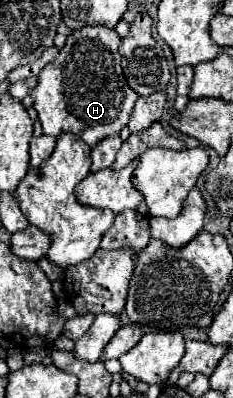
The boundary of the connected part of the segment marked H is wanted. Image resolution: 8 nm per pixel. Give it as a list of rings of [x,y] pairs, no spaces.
[[[97,25],[83,27],[79,31],[73,31],[67,37],[63,49],[59,51],[59,57],[55,61],[51,61],[51,65],[45,65],[45,69],[37,77],[37,87],[31,89],[33,107],[39,115],[45,135],[57,137],[59,133],[67,131],[67,133],[79,135],[87,145],[93,147],[101,139],[105,139],[109,135],[117,135],[121,131],[121,127],[127,125],[129,113],[139,95],[125,81],[125,75],[121,69],[121,55],[117,51],[119,45],[121,45],[121,37],[117,35],[115,29],[97,27]]]

